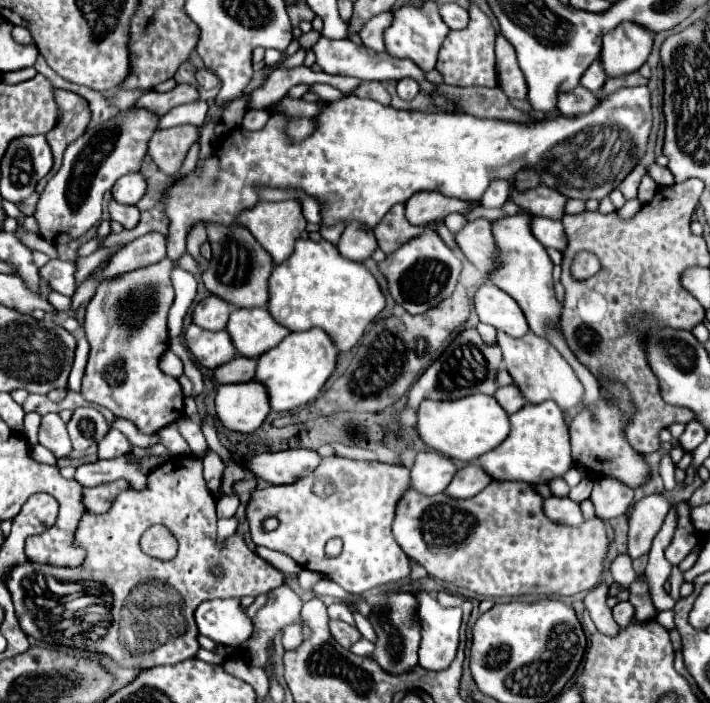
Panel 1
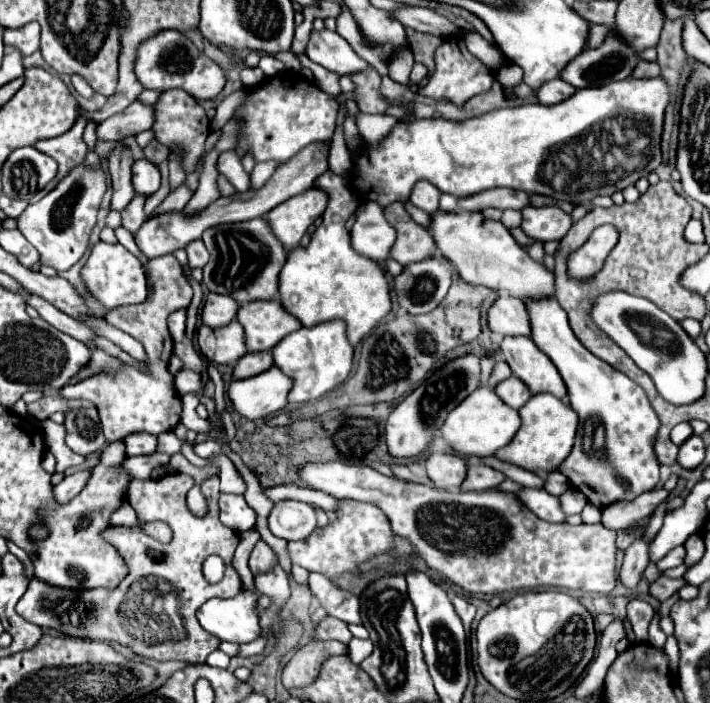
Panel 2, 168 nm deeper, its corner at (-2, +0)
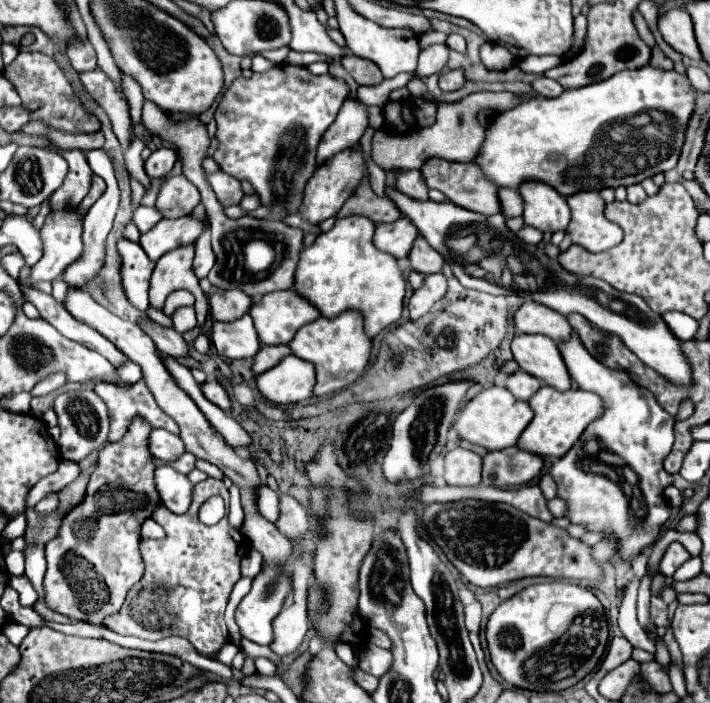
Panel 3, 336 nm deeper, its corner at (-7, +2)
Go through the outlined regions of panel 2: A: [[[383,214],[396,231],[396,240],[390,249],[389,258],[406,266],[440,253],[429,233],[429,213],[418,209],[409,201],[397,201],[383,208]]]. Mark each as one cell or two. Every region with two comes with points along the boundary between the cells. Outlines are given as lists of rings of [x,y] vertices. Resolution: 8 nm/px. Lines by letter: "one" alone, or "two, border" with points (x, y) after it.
A: two, border (405, 202), (404, 207), (407, 212), (419, 224), (428, 228)

